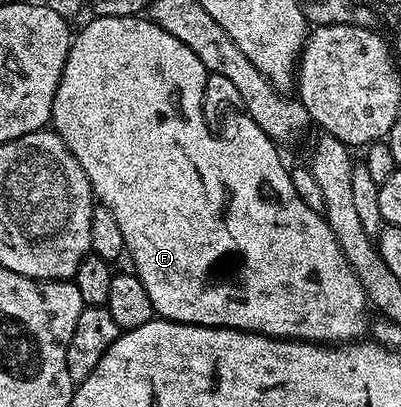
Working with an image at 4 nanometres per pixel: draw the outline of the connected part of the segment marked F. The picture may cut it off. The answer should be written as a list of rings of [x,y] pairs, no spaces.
[[[94,16],[92,20],[93,21],[87,22],[78,33],[76,30],[75,36],[70,40],[67,63],[63,67],[63,75],[59,79],[59,87],[55,91],[55,99],[53,100],[51,129],[52,132],[60,135],[63,139],[63,143],[67,143],[67,147],[71,151],[71,155],[75,155],[79,167],[83,167],[83,171],[89,180],[89,186],[93,188],[93,196],[96,204],[107,207],[107,211],[111,211],[111,215],[115,215],[115,220],[117,220],[119,228],[123,231],[123,243],[125,244],[125,252],[128,260],[133,260],[133,265],[131,265],[132,272],[136,273],[138,279],[143,283],[143,287],[147,287],[147,295],[150,297],[151,303],[153,304],[154,314],[156,314],[158,318],[166,321],[178,321],[184,325],[206,325],[207,327],[215,327],[216,329],[242,329],[245,333],[261,333],[265,337],[288,339],[290,341],[353,343],[358,339],[364,338],[366,336],[365,309],[367,310],[367,298],[363,291],[363,287],[359,283],[355,271],[347,263],[347,259],[343,255],[343,251],[339,247],[339,243],[335,239],[331,227],[325,222],[324,216],[315,211],[311,211],[311,207],[307,207],[307,203],[303,203],[303,199],[299,199],[299,191],[295,191],[295,183],[293,182],[293,174],[290,166],[287,167],[281,162],[282,150],[279,148],[277,142],[272,141],[254,121],[248,119],[242,120],[241,130],[239,130],[234,137],[217,137],[221,135],[218,135],[214,130],[209,129],[207,123],[203,119],[203,87],[205,86],[205,79],[207,76],[205,64],[201,62],[199,55],[195,51],[191,51],[191,47],[187,47],[187,43],[183,43],[179,39],[175,39],[175,35],[163,31],[163,27],[159,27],[154,21],[150,21],[148,16]]]

